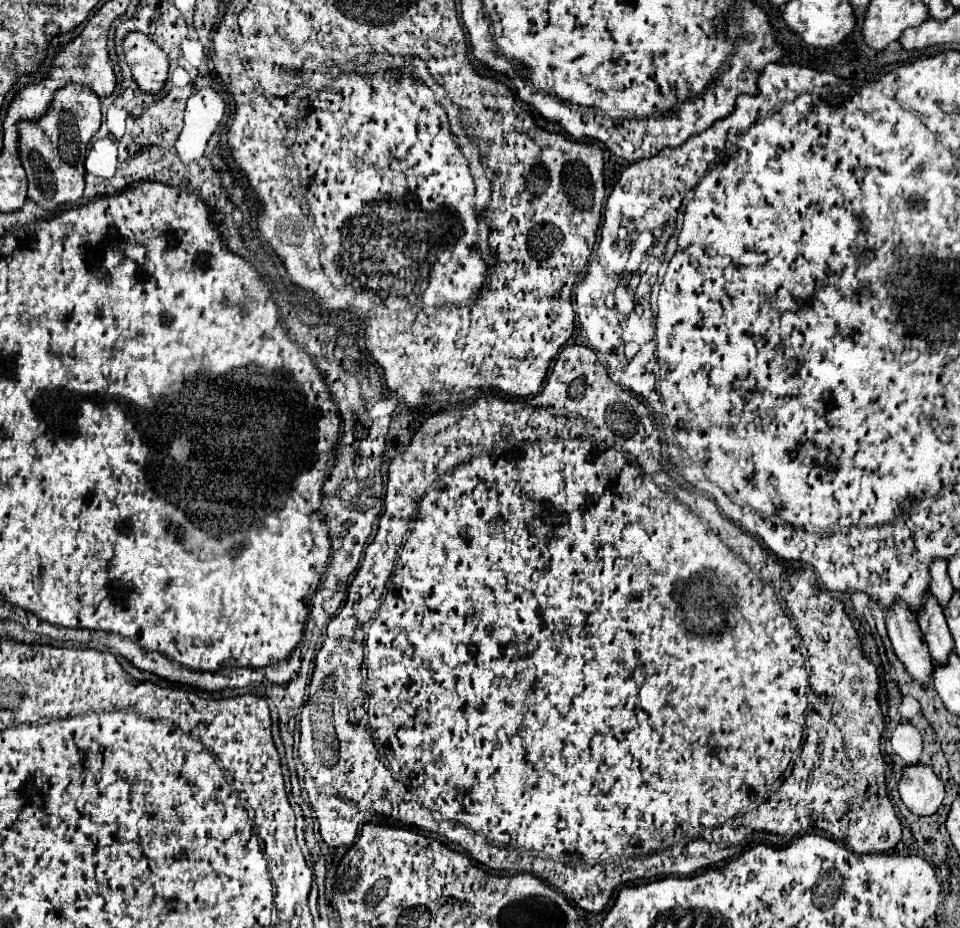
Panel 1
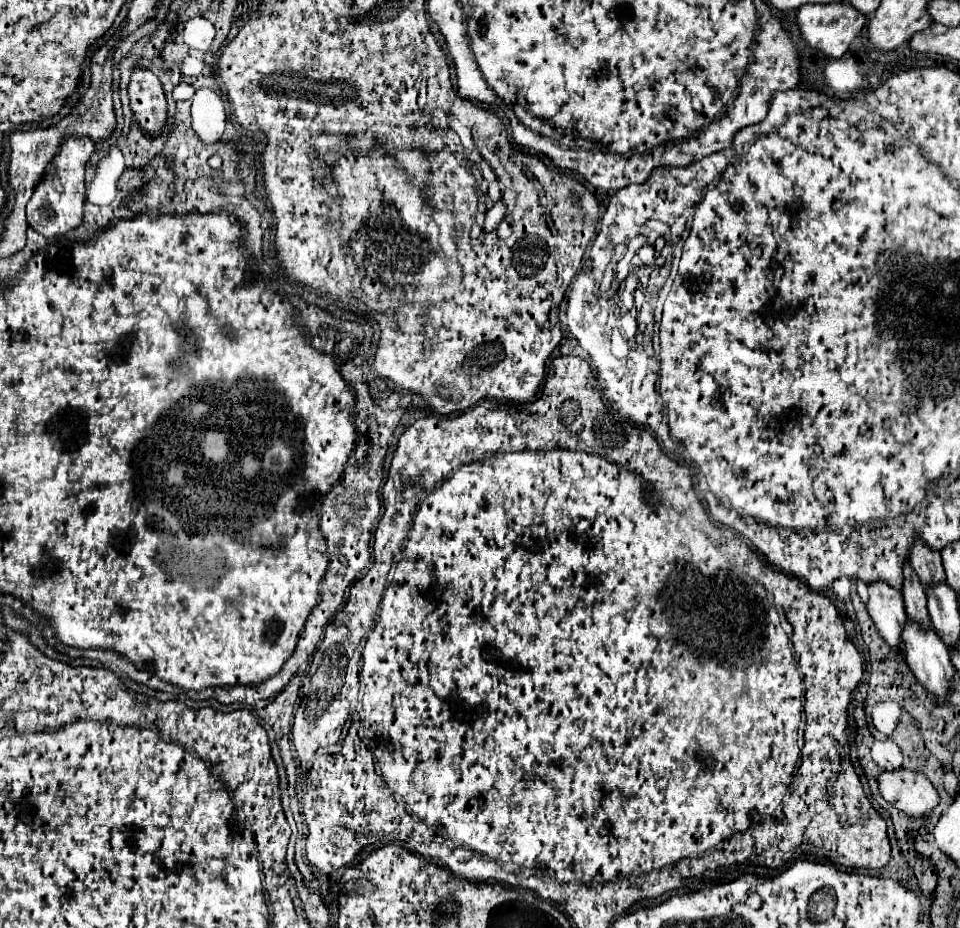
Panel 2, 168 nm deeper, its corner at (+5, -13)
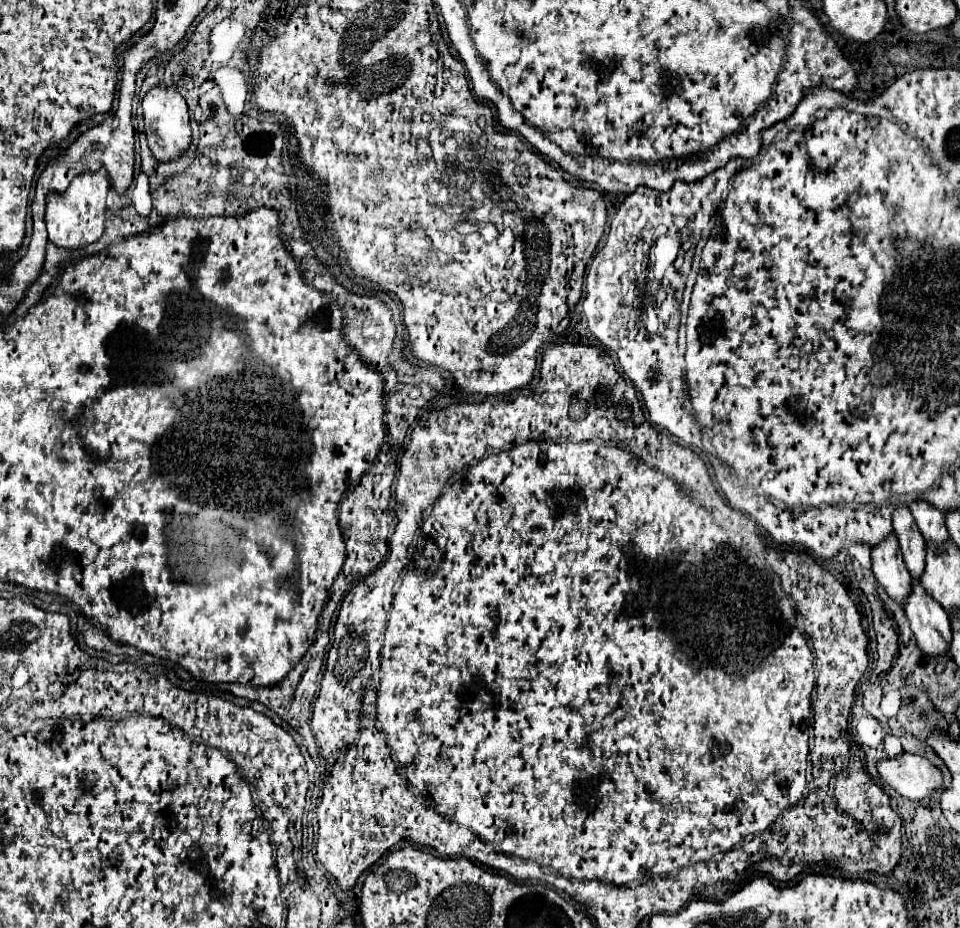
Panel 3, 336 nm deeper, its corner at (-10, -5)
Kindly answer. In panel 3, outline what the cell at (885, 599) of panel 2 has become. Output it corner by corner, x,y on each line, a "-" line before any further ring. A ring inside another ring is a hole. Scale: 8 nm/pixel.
895,533
887,535
871,549
871,565
879,585
887,591
887,595
897,603
903,603
911,591
913,577
907,573

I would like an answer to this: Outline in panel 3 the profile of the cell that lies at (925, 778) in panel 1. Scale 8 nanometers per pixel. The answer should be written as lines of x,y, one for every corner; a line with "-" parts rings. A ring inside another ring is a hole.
911,753
877,761
877,771
885,783
911,801
925,799
943,785
941,771
925,757

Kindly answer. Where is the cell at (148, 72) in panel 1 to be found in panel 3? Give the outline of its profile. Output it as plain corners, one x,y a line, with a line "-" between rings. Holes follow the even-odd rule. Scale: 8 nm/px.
157,85
143,97
141,107
143,107
143,119
145,119
145,135
147,135
147,143
149,143
153,157
163,163
181,157
191,145
189,111
187,111
185,99
177,91

